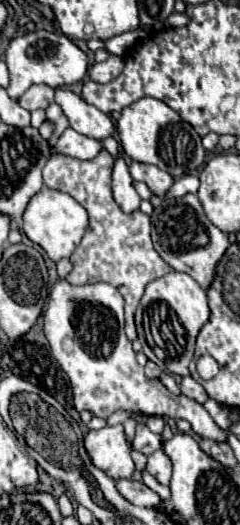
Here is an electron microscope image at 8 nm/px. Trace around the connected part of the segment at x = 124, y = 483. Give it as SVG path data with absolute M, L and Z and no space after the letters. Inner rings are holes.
M116 480L116 488L118 492L132 504L136 506L144 506L144 508L158 508L160 506L160 496L150 490L144 482L138 480Z

